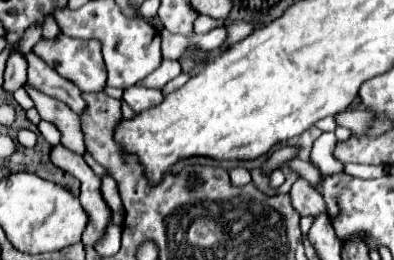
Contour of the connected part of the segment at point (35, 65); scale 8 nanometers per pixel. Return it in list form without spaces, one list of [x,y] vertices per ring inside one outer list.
[[[34,52],[26,54],[28,60],[28,82],[34,82],[38,90],[44,90],[44,94],[50,94],[52,98],[58,98],[70,106],[70,110],[78,112],[82,110],[82,98],[80,90],[66,78],[62,78],[50,64],[46,64],[40,56]]]

